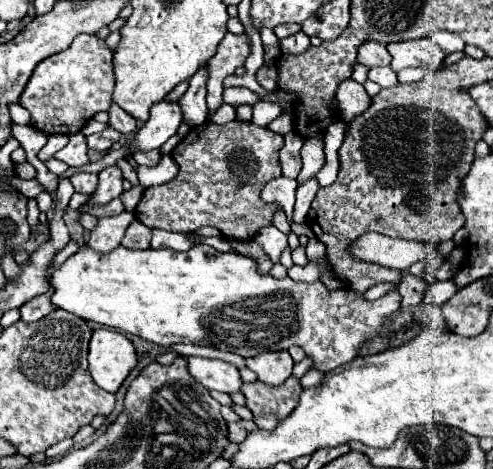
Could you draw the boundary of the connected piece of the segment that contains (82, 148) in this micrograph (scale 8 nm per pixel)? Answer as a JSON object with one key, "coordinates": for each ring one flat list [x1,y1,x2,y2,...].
{"coordinates":[[82,132,72,134,72,136,70,136,70,142,68,142,58,154,54,154,54,158,66,162,66,164,72,166,72,168,82,168,82,166,90,164,84,134,82,134]]}

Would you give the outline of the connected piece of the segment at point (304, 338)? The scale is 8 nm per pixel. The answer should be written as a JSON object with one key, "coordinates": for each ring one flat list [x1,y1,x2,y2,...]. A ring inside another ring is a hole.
{"coordinates":[[196,244,186,252,176,252,170,248,132,252,124,246,118,246,108,254,92,252,86,246,70,256,52,274,52,286,54,306,72,312,78,318,136,334,164,348,176,342,194,342,250,358,260,352,288,350,294,344,306,352,306,356,312,360,312,368,322,374,360,356,360,348,378,336,378,332,384,328,384,322,398,312,402,300,398,292,388,292,386,296,370,302,350,288,330,290,320,280,308,284,294,282,288,276,274,278,270,272,260,274,256,260,238,252,220,252,206,244]]}

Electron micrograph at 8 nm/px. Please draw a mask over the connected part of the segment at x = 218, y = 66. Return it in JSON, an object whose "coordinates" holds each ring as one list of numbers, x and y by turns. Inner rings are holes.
{"coordinates":[[228,32,222,38,216,56,210,58,206,64,206,70,208,70,206,84,208,117,218,109,218,106,222,106,222,80,226,76,234,74,236,68,244,66,248,56,250,56,250,42,248,42,246,32,244,34]]}

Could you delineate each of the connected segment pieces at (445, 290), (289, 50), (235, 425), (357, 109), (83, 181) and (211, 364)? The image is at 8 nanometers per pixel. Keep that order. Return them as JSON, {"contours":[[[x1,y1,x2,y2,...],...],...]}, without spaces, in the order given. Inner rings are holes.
{"contours":[[[438,280,434,286,426,288,426,296,424,302,432,302,434,306,442,306,450,296,454,296,458,292,458,286,454,284,454,280]],[[298,32,296,36,280,40,280,46,284,54,302,54,310,48,310,38,304,32]],[[246,420,230,422,230,424,228,424,228,430,230,430,228,438,230,438,232,442,242,442,242,440,248,436,248,432,252,432,254,428,258,428,258,426,256,426,254,422,246,422]],[[354,78,341,82,335,95,339,103,339,115,348,122,370,104,370,96,366,94,364,86,358,84]],[[76,172,70,180,74,184,74,190,80,194,92,194,98,186,98,174,92,172]],[[188,358,190,374,210,390,220,390,226,394,234,394,242,390,242,378,236,366,224,360,208,360,208,358]]]}

